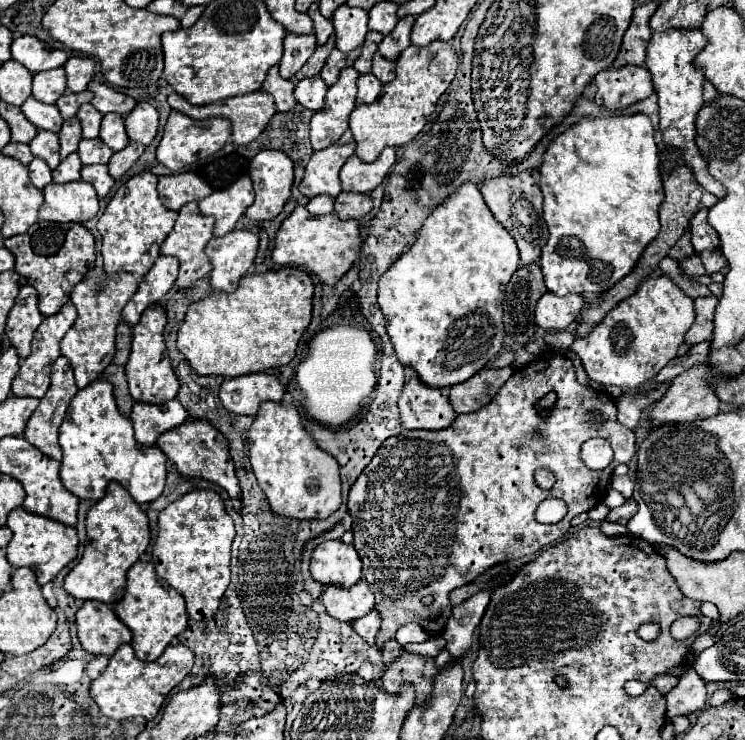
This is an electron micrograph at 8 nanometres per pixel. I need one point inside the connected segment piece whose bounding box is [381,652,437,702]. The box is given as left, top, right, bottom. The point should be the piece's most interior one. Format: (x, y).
(418, 670)

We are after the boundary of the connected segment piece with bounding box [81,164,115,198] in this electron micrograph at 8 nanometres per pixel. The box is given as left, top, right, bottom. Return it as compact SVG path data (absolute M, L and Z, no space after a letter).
M105 164L83 166L83 170L81 170L81 180L93 184L95 190L97 190L97 196L99 196L99 198L107 196L107 192L111 190L111 186L113 186L113 182L115 182L115 180L109 176Z

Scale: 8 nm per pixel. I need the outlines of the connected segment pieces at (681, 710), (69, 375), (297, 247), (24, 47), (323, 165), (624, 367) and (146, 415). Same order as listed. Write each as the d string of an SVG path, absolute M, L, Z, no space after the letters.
M687 668L679 684L665 698L669 720L675 716L689 716L705 706L705 682L697 676L693 668Z
M59 356L51 368L51 386L49 390L45 392L45 396L39 400L39 406L37 410L31 414L27 426L25 426L25 434L23 438L33 444L35 448L39 448L45 456L53 458L53 460L61 460L61 448L59 448L59 442L57 442L57 432L59 432L59 426L65 418L65 412L69 408L69 402L71 398L77 394L77 386L75 386L75 378L73 378L73 370L71 370L71 364L65 356Z
M295 206L295 210L283 220L281 228L275 234L275 246L271 258L279 266L299 266L307 272L313 272L321 282L333 286L339 278L353 266L355 250L361 246L361 236L357 220L341 220L337 214L313 216L305 206Z
M19 36L11 44L11 56L19 64L23 64L31 74L59 68L67 62L69 54L63 50L47 50L43 42L35 36Z
M349 130L333 146L315 152L309 164L305 166L305 174L299 184L301 194L307 198L329 194L335 198L341 192L339 170L353 152L355 152L355 140Z
M667 276L645 280L635 294L621 300L583 338L575 338L571 350L581 358L587 376L605 386L637 388L653 378L669 360L677 356L685 332L693 324L693 300L681 292Z
M171 400L165 406L145 406L133 404L131 422L135 428L135 440L141 446L155 446L157 438L189 420L189 414L183 410L179 400Z

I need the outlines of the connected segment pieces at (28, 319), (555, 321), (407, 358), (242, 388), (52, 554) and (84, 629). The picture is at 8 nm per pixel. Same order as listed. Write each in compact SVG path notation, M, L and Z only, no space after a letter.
M23 286L7 318L7 338L17 348L21 360L29 356L31 338L41 322L43 314L37 308L37 290L33 286Z
M551 292L543 294L535 306L535 322L543 330L563 330L575 322L585 306L581 294L555 296Z
M463 182L453 194L449 194L445 198L445 202L441 202L433 210L433 214L429 214L425 218L413 246L409 246L409 250L405 250L399 256L399 260L395 264L391 264L391 268L379 280L379 298L377 298L377 302L383 310L383 316L385 316L385 322L387 322L387 332L389 332L389 338L393 342L393 348L395 348L395 354L397 354L399 362L405 364L405 366L411 366L419 374L419 378L429 386L453 386L453 384L465 382L475 372L479 372L489 362L493 362L497 358L499 350L501 350L503 336L505 336L503 306L501 306L503 304L503 290L505 290L509 278L513 276L513 272L517 268L519 268L519 250L517 250L517 244L513 242L513 236L493 218L493 214L489 214L489 208L485 206L485 200L481 198L481 192L477 190L477 186L473 182Z
M257 372L225 380L219 388L219 400L229 412L255 416L261 402L279 402L283 392L285 386L273 374Z
M15 508L15 510L9 512L7 526L13 532L13 538L7 546L7 560L15 568L29 566L29 568L41 570L41 572L37 572L39 586L51 582L61 572L61 568L65 568L77 556L79 540L77 540L77 530L75 528L69 528L69 526L65 526L61 522L55 522L51 518L43 518L39 514L31 514L23 508Z
M87 600L77 610L77 636L91 654L113 656L121 644L131 642L131 632L115 616L113 608L97 600Z

